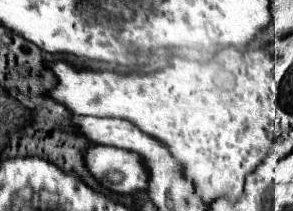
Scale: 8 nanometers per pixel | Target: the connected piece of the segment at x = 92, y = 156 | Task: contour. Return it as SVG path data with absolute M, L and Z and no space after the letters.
M93 146L83 152L85 166L107 190L115 194L133 194L145 190L147 172L139 156L119 148Z

